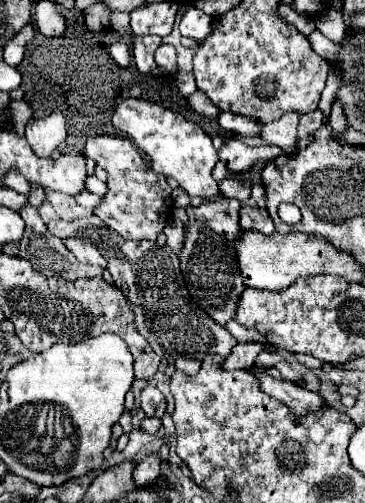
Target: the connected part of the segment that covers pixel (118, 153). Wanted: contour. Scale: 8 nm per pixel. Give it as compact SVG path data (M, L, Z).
M102 135L88 139L82 149L62 143L56 151L94 159L96 165L100 165L108 173L108 191L94 207L94 215L98 215L110 229L120 233L124 239L156 239L158 233L162 233L170 215L172 187L168 185L166 177L156 175L152 167L146 165L132 141L124 137Z

